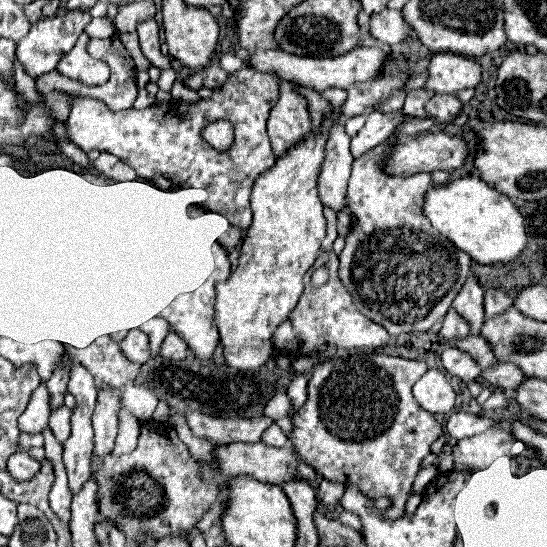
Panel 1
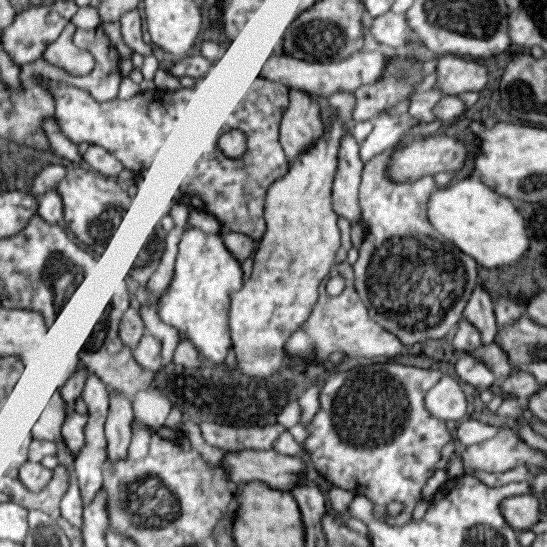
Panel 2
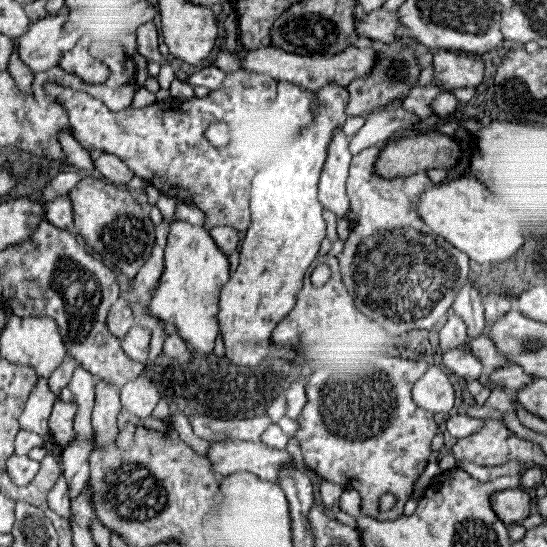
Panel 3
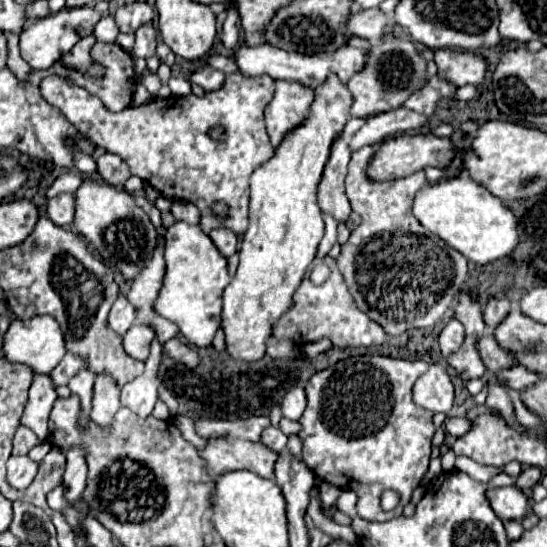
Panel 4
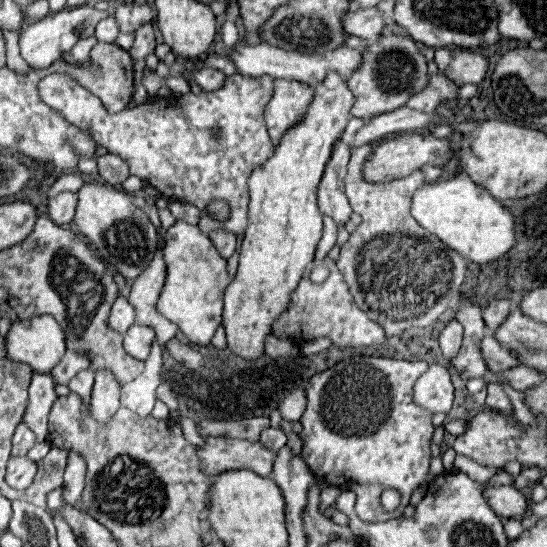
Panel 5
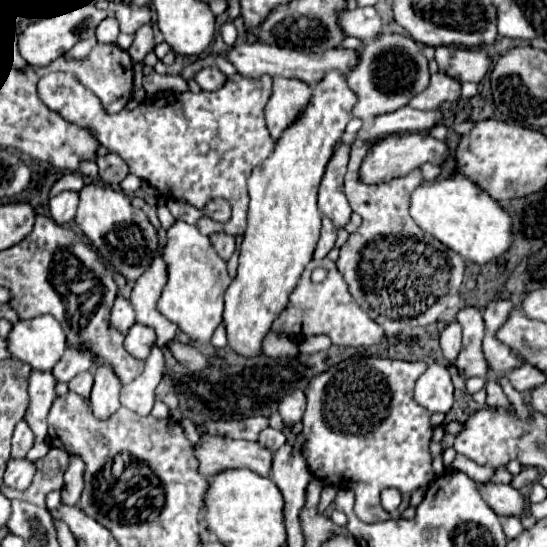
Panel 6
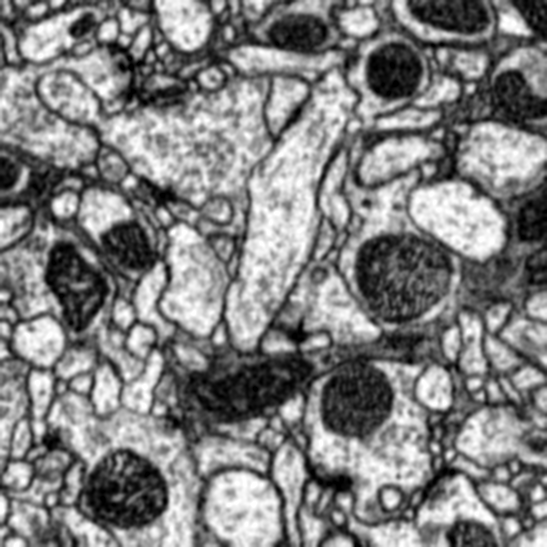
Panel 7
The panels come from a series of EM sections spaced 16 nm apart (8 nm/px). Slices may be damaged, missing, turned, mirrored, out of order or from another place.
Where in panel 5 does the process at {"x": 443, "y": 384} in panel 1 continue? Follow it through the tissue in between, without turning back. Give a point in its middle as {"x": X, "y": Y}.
{"x": 434, "y": 392}

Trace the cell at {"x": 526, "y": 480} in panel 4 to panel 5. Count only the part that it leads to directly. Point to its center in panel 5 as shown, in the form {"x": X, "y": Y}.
{"x": 527, "y": 478}

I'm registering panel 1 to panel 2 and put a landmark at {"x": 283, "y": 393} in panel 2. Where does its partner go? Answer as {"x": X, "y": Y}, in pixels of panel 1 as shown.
{"x": 270, "y": 385}

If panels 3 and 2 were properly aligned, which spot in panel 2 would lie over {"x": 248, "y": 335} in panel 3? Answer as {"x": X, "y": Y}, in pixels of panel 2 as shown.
{"x": 261, "y": 343}

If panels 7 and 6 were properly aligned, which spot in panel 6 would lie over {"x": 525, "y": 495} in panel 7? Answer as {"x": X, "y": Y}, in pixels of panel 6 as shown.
{"x": 525, "y": 495}

